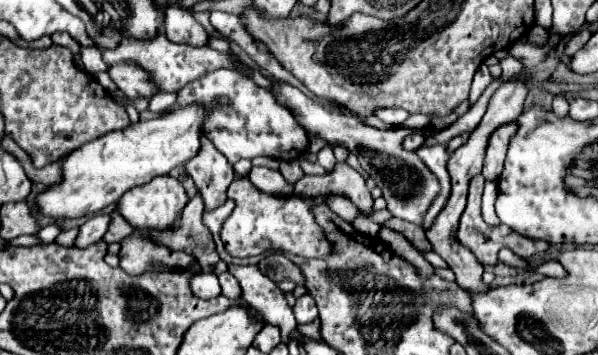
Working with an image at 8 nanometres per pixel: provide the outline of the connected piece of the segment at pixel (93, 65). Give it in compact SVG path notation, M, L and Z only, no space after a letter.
M80 48L80 56L84 62L86 72L90 74L98 74L98 72L108 72L108 64L102 60L102 54L98 52L98 48Z

